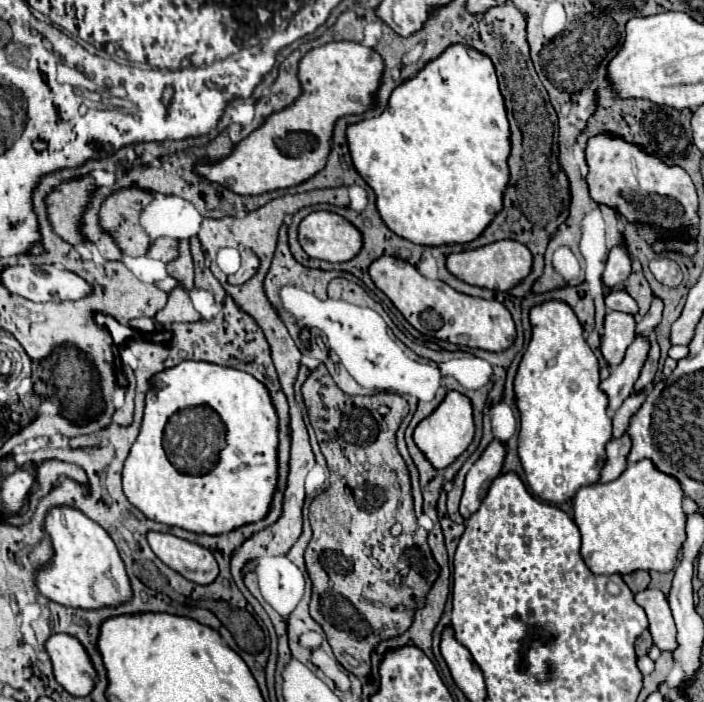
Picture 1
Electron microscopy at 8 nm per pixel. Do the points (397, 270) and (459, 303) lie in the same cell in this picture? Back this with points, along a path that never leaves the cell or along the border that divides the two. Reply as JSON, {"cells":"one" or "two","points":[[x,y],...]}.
{"cells":"one","points":[[403,275]]}

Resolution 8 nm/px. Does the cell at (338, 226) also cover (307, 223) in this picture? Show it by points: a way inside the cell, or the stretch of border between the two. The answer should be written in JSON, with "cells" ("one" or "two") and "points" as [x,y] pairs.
{"cells":"one","points":[[323,219]]}

